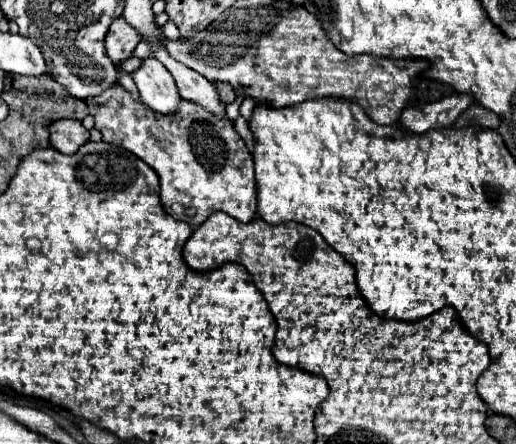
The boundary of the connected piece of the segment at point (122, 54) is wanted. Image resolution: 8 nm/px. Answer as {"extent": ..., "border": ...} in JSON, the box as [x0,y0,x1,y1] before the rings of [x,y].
{"extent":[106,16,140,66],"border":[[[120,16],[112,22],[108,36],[106,36],[106,52],[112,58],[112,62],[118,66],[120,62],[132,58],[132,52],[138,44],[140,36],[138,32]]]}

